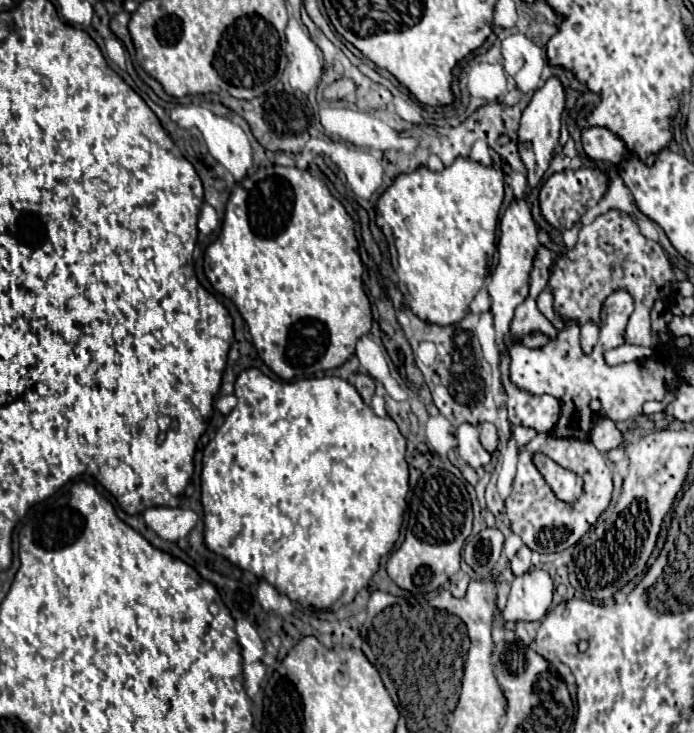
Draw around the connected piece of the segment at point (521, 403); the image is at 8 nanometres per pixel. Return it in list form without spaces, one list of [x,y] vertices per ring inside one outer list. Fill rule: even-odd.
[[[502,346],[500,356],[500,372],[502,372],[502,384],[506,388],[508,398],[508,418],[512,424],[530,426],[536,432],[550,432],[556,424],[556,418],[560,416],[560,404],[556,398],[544,394],[544,396],[532,396],[524,392],[514,392],[514,386],[508,378],[508,348]]]

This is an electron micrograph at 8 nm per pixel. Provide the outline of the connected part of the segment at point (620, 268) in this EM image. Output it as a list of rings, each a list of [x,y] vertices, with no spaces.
[[[608,210],[606,214],[598,216],[592,224],[588,226],[582,226],[580,230],[580,238],[578,238],[578,244],[574,246],[574,250],[570,250],[568,254],[562,256],[562,260],[556,260],[556,264],[552,266],[552,276],[550,276],[550,282],[548,282],[548,288],[552,290],[554,294],[554,310],[558,314],[562,314],[564,318],[574,318],[578,320],[580,324],[588,322],[588,320],[598,320],[600,316],[600,310],[602,310],[602,302],[606,300],[606,296],[618,288],[624,288],[630,292],[630,296],[634,298],[634,312],[628,320],[628,324],[625,330],[625,342],[647,346],[650,348],[656,348],[659,346],[659,338],[656,338],[656,334],[652,334],[652,328],[650,328],[650,338],[647,337],[648,333],[643,332],[643,338],[638,338],[638,330],[647,330],[651,327],[650,308],[654,304],[654,300],[662,298],[666,300],[668,294],[670,294],[670,288],[674,284],[674,270],[662,250],[662,246],[654,240],[648,240],[646,236],[642,236],[638,224],[622,210]]]

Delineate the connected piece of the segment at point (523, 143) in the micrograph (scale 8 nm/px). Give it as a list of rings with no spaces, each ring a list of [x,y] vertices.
[[[550,78],[544,82],[542,88],[538,88],[534,92],[534,98],[530,100],[526,110],[522,112],[522,120],[520,120],[520,128],[518,128],[518,154],[528,170],[528,180],[532,180],[532,182],[536,180],[536,186],[540,184],[544,172],[548,170],[550,158],[552,158],[554,148],[558,144],[560,116],[562,116],[564,108],[566,108],[564,88],[562,88],[558,78]]]

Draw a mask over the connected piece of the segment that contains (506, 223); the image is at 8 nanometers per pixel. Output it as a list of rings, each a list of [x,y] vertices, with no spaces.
[[[524,198],[518,202],[512,202],[500,220],[500,240],[498,240],[500,258],[498,258],[498,266],[494,268],[494,272],[490,274],[490,280],[488,280],[488,294],[490,294],[490,302],[492,302],[490,312],[494,316],[494,330],[496,330],[498,346],[502,344],[502,340],[510,328],[516,306],[522,304],[528,296],[530,272],[532,272],[532,264],[534,264],[538,246],[540,246],[538,230],[532,220],[530,206],[526,204]]]

